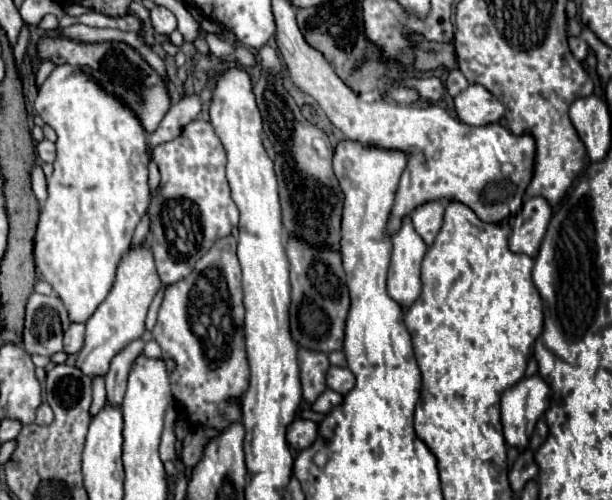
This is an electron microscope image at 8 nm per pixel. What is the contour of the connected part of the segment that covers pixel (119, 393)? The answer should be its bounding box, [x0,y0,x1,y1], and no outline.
[106,341,144,405]

